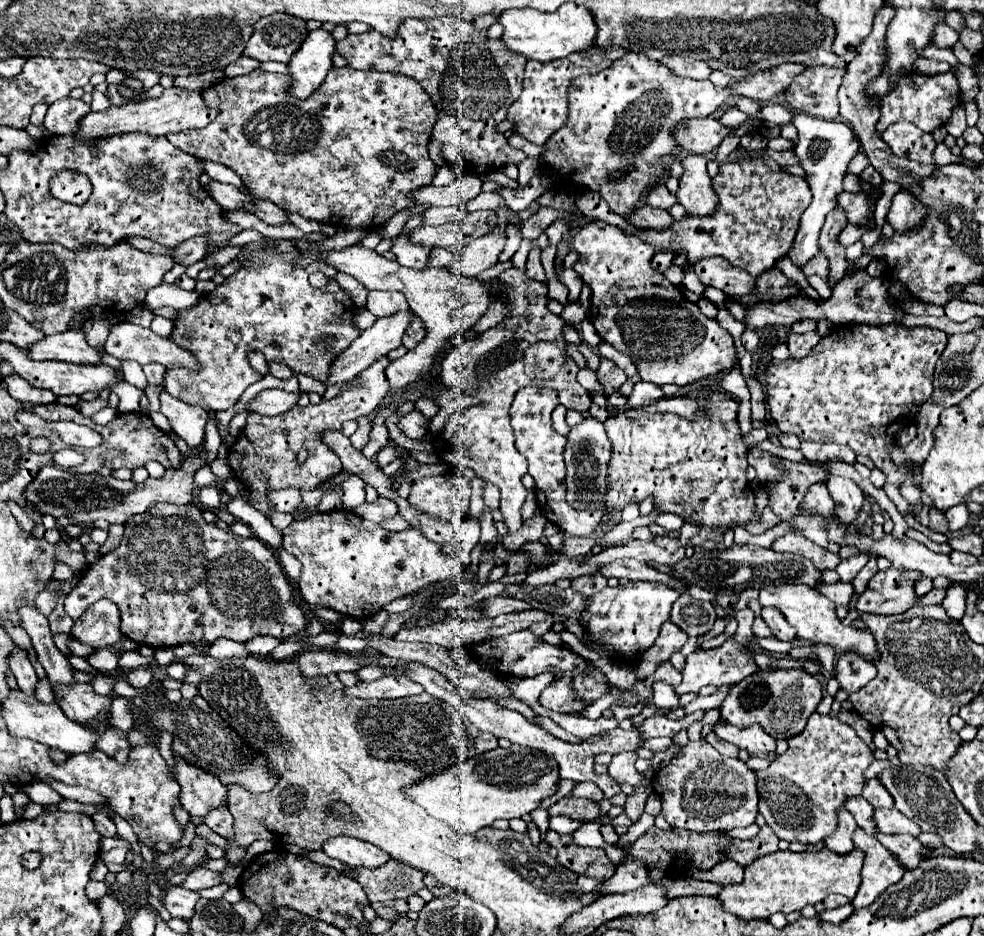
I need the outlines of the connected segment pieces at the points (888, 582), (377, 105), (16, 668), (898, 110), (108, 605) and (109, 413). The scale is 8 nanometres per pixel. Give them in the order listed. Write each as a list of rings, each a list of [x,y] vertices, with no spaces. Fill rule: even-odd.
[[[889,568],[885,572],[877,572],[867,590],[859,596],[855,604],[857,612],[869,614],[903,614],[913,608],[919,596],[913,590],[913,582],[919,578],[919,572],[907,572]]]
[[[331,68],[323,84],[307,98],[307,116],[301,100],[287,96],[289,74],[255,70],[237,78],[223,78],[203,92],[207,104],[217,106],[219,116],[205,128],[169,134],[167,140],[199,160],[229,166],[239,174],[245,188],[259,200],[271,200],[285,212],[297,212],[307,220],[319,220],[341,228],[377,230],[391,216],[413,208],[407,192],[429,186],[437,174],[427,144],[437,120],[437,110],[419,82],[399,74]]]
[[[15,646],[15,652],[13,652],[11,660],[9,660],[9,668],[11,668],[11,672],[15,674],[19,688],[21,688],[25,694],[31,694],[31,696],[33,696],[33,690],[35,690],[35,684],[37,684],[39,678],[37,678],[37,674],[35,674],[33,664],[31,664],[29,658],[27,658],[25,648]]]
[[[909,72],[907,76],[899,78],[891,94],[883,98],[877,132],[879,134],[885,132],[887,126],[897,120],[907,120],[907,122],[913,122],[923,132],[933,132],[935,128],[943,126],[949,120],[951,110],[957,104],[959,104],[959,86],[957,86],[957,76],[953,72],[943,72],[935,76],[923,76],[919,72]]]
[[[99,600],[75,620],[71,636],[81,644],[99,648],[115,644],[123,634],[119,630],[119,608],[111,600]]]
[[[107,406],[107,408],[103,408],[101,412],[97,412],[97,414],[95,414],[91,420],[93,420],[95,424],[101,424],[101,426],[105,426],[105,424],[109,424],[109,422],[111,422],[115,416],[117,416],[117,410]]]

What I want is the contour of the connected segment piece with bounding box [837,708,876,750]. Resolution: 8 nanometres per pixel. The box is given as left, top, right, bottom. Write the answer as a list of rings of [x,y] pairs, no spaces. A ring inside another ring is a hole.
[[[841,708],[841,712],[839,712],[839,716],[837,716],[841,722],[845,722],[845,724],[849,724],[855,732],[857,732],[857,736],[863,740],[863,742],[867,742],[867,746],[872,750],[875,750],[875,744],[873,744],[873,730],[869,730],[869,722],[867,720],[863,720],[857,712],[853,712],[853,710],[845,710],[845,708]]]

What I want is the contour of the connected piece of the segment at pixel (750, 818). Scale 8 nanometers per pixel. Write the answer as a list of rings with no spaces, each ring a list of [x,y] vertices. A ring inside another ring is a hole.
[[[705,740],[683,746],[683,754],[655,774],[653,788],[663,802],[663,816],[673,828],[699,834],[727,832],[753,824],[757,816],[755,772],[739,758],[721,756]]]

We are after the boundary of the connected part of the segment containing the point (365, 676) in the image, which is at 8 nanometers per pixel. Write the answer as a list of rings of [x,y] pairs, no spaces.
[[[365,666],[363,672],[357,672],[357,674],[359,674],[359,678],[361,678],[363,682],[369,682],[369,680],[381,678],[387,670],[393,670],[393,668],[391,668],[391,666]]]

